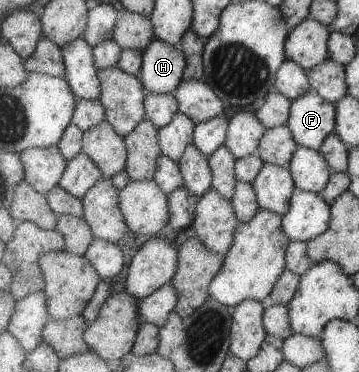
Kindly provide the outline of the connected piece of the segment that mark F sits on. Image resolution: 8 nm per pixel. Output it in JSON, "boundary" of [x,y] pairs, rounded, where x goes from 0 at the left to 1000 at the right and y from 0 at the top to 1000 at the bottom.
{"boundary":[[[883,247],[813,274],[802,339],[830,392],[886,403],[936,344],[936,288]]]}

